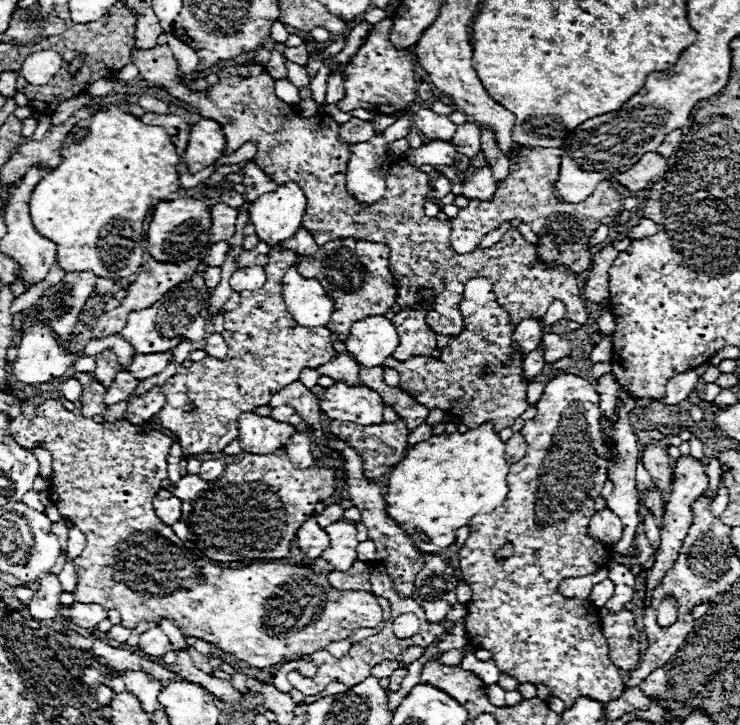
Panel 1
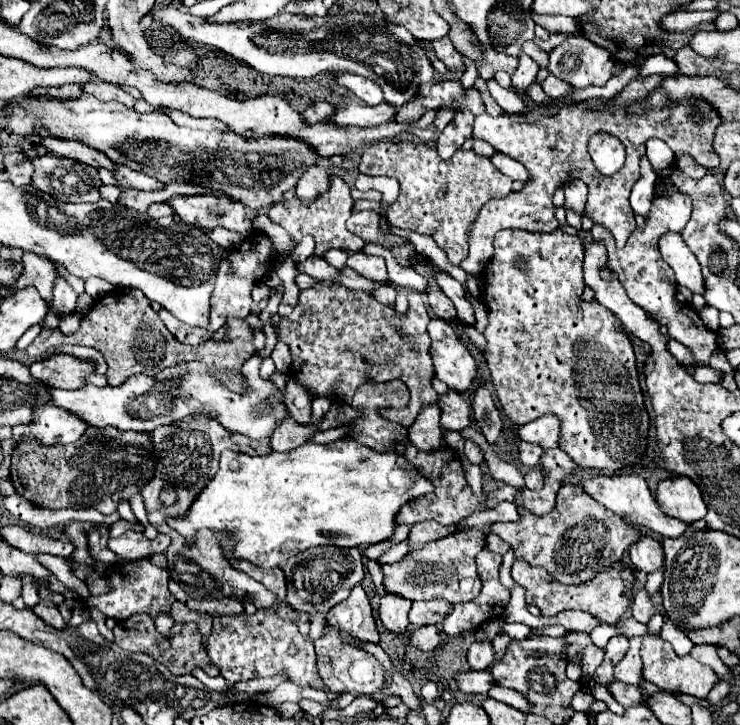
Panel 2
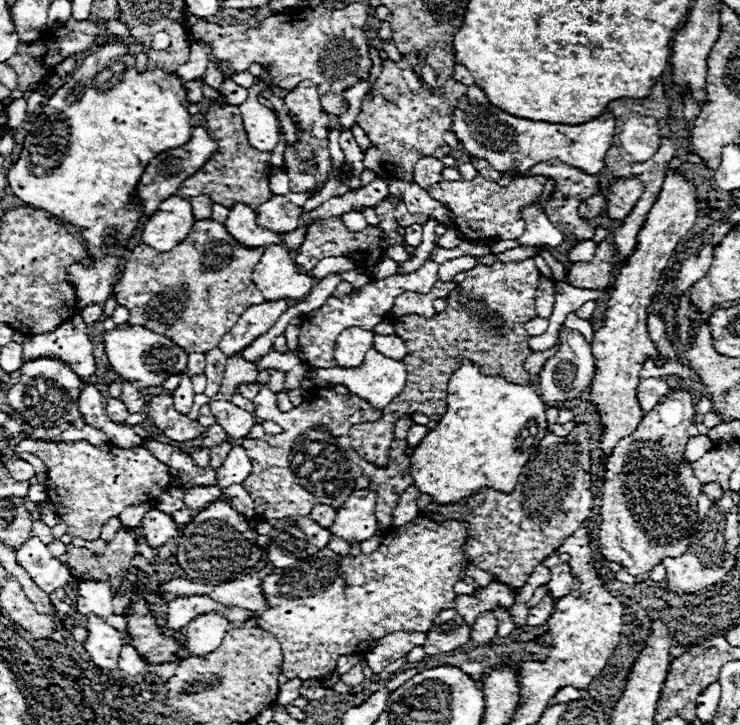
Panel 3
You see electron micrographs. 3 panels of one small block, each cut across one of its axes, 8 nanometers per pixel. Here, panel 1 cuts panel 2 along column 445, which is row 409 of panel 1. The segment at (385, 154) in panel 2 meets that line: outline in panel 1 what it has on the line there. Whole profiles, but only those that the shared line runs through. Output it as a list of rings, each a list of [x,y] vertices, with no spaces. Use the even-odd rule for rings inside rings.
[[[284,248],[270,250],[268,264],[264,266],[266,284],[260,290],[242,292],[240,306],[232,312],[226,312],[226,328],[222,334],[230,348],[230,360],[220,362],[216,358],[204,358],[200,362],[194,362],[190,368],[182,368],[162,386],[166,404],[154,414],[154,422],[176,436],[186,456],[222,452],[226,444],[230,444],[238,437],[235,424],[242,412],[252,412],[252,408],[256,406],[266,406],[270,402],[272,392],[298,380],[298,374],[302,368],[322,366],[336,354],[336,350],[330,344],[330,330],[326,326],[316,326],[316,328],[300,326],[284,304],[284,290],[282,290],[284,270],[296,264],[298,264],[296,252],[284,250]]]

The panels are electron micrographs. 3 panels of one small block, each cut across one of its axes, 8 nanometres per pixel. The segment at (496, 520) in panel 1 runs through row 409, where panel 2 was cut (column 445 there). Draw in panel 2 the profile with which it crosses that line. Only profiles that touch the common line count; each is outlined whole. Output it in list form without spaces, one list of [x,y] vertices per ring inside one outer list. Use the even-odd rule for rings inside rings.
[[[478,528],[460,530],[446,538],[426,544],[418,552],[406,554],[400,562],[384,564],[384,586],[388,592],[404,596],[408,600],[434,600],[444,598],[452,604],[470,602],[478,596],[482,582],[476,572],[474,556],[486,546],[486,534]]]

